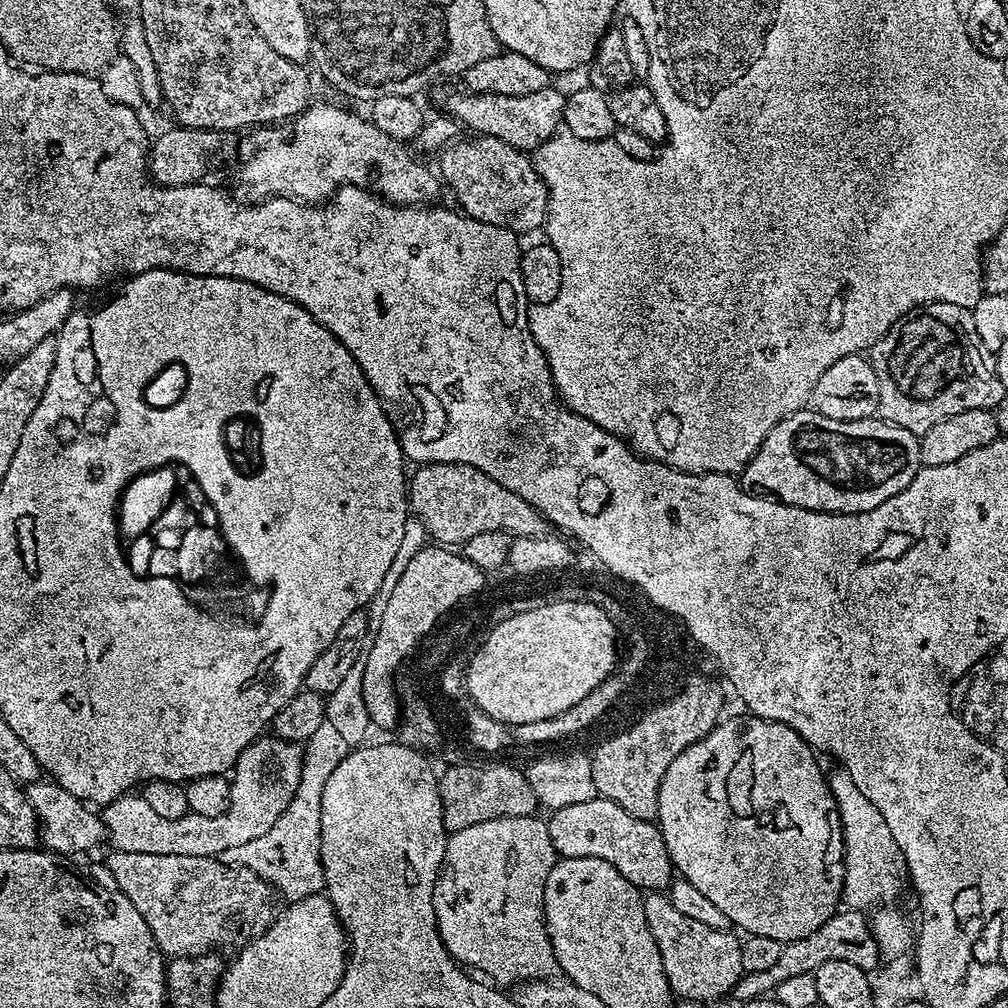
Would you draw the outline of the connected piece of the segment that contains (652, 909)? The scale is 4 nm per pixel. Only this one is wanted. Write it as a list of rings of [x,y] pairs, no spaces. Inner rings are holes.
[[[660,890],[649,891],[644,896],[644,909],[650,934],[654,934],[654,942],[658,942],[658,954],[662,954],[662,966],[673,993],[684,1000],[720,1000],[723,996],[727,997],[745,973],[740,940],[732,937],[731,931],[714,930],[702,922],[694,922],[694,918],[686,918],[682,910],[674,910],[671,900]]]

